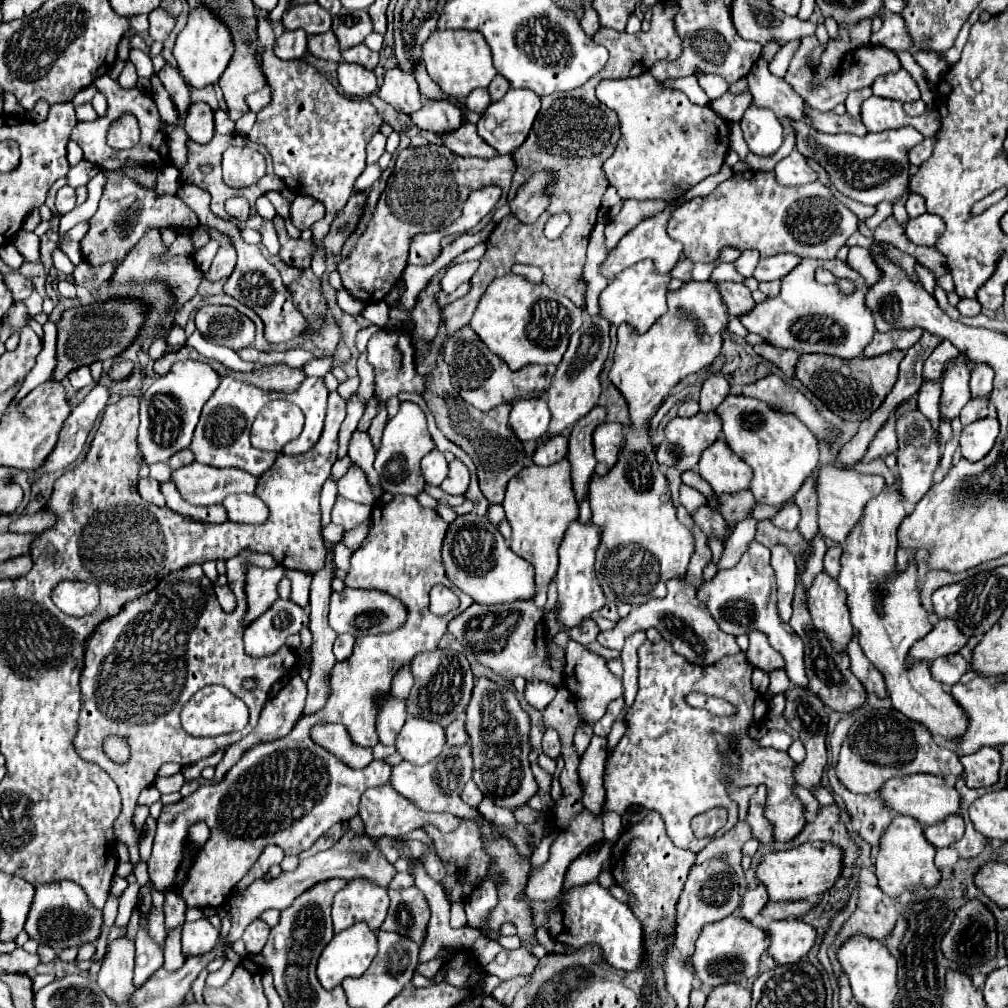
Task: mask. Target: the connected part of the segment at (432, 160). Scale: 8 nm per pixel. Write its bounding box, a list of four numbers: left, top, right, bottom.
[338,144,516,304]

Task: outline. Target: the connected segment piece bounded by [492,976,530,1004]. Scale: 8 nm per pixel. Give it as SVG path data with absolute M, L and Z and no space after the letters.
M518 976L518 978L512 978L512 980L500 982L500 984L494 988L492 996L494 996L498 1002L502 1002L502 1004L510 1004L512 998L514 998L514 994L516 994L522 986L526 986L528 980L530 980L530 976Z

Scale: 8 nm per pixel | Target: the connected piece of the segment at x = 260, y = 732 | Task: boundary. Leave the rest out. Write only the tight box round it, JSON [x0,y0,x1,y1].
[206,676,306,784]

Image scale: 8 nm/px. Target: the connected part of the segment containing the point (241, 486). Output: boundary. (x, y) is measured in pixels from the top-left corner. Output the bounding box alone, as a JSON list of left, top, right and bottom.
[172,462,256,506]

